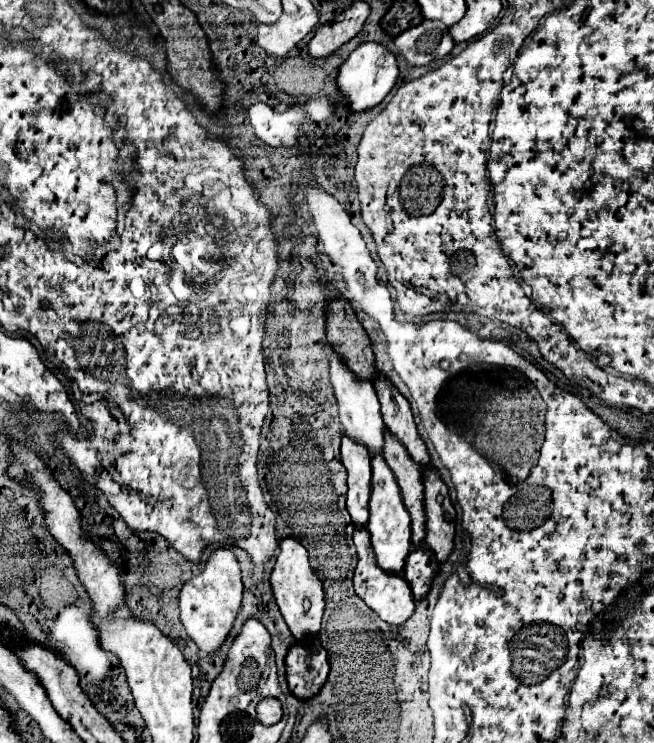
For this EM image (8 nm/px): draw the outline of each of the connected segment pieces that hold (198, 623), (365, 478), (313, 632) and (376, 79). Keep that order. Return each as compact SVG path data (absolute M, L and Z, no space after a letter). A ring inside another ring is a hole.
M218 548L206 562L204 572L194 576L180 590L180 620L182 620L188 636L196 642L196 646L202 652L212 656L214 652L220 650L226 636L230 634L232 624L240 612L240 604L242 604L240 564L230 550Z
M342 436L342 462L348 470L348 512L356 528L368 526L368 500L370 500L370 480L372 480L372 464L368 452L358 444L352 444L346 436Z
M298 540L280 542L280 554L278 554L278 560L272 572L272 592L282 612L282 618L288 624L296 642L312 640L320 634L322 614L324 614L324 592L322 592L320 580L314 576L310 568L306 548Z
M364 42L342 64L338 72L338 90L350 100L352 112L364 112L380 104L384 96L394 88L396 80L398 80L396 56L378 42Z

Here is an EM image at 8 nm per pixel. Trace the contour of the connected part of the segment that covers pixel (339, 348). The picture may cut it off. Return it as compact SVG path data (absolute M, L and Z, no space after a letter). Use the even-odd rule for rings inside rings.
M336 298L328 304L326 340L356 378L372 380L378 376L370 338L358 322L350 302L344 298Z

